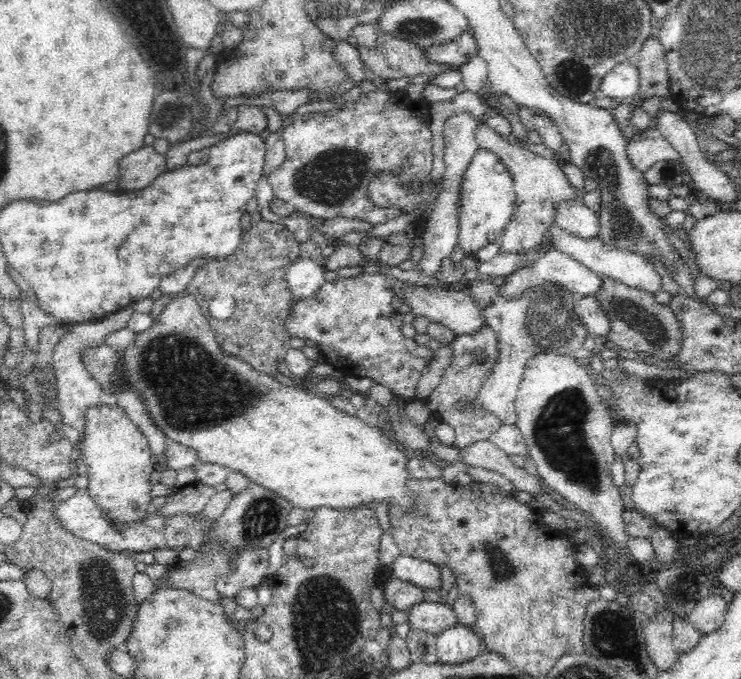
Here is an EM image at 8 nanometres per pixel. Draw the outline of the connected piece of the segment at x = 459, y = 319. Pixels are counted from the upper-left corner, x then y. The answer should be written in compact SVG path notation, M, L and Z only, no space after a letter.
M393 279L392 292L393 295L401 297L403 303L408 304L411 312L415 315L425 316L430 322L436 321L447 326L454 332L454 338L456 339L459 339L460 336L475 335L484 324L487 324L486 317L484 317L482 311L480 311L480 307L478 307L476 301L474 301L468 291L456 291L448 288L436 288L424 285L418 286Z

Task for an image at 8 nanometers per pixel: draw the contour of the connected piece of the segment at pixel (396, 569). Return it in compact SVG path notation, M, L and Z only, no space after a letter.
M404 554L396 558L388 567L388 573L394 578L415 584L423 589L430 588L430 590L438 591L441 586L441 569L438 565L433 564L431 561L420 561L418 558L405 556Z

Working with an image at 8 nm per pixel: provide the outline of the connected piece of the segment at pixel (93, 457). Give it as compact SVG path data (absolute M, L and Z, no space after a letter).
M116 402L91 405L85 409L85 432L82 436L80 463L89 478L88 494L97 505L102 505L112 517L124 521L136 521L146 512L149 490L152 484L148 480L150 473L157 467L153 464L149 442L143 432L127 416Z

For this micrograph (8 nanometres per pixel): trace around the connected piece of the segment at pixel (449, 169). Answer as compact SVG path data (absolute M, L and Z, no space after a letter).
M468 113L452 116L444 126L442 135L445 139L443 160L445 171L441 180L441 190L437 194L436 204L433 204L432 212L428 216L423 228L421 240L423 241L423 255L416 266L422 274L428 278L436 277L441 271L443 261L452 254L454 246L458 244L459 214L461 204L461 187L464 180L464 172L479 149L474 132L482 123L482 120L474 119Z

